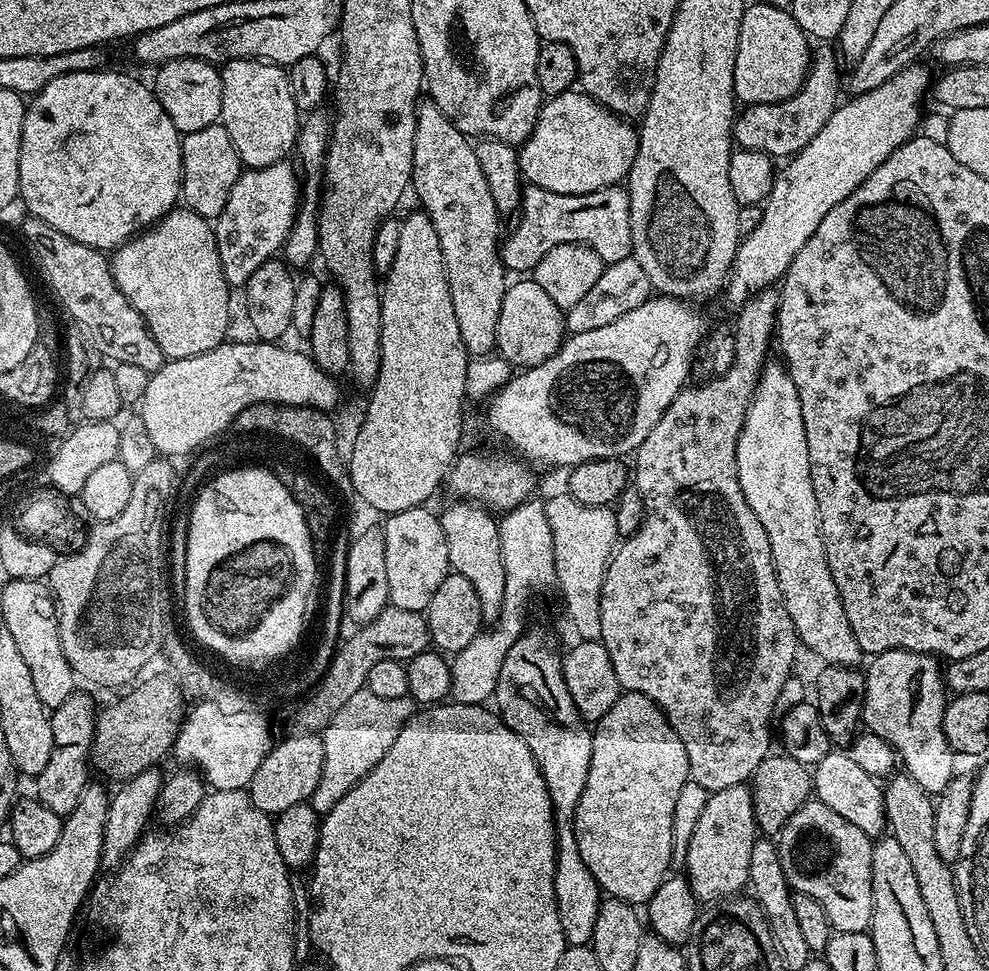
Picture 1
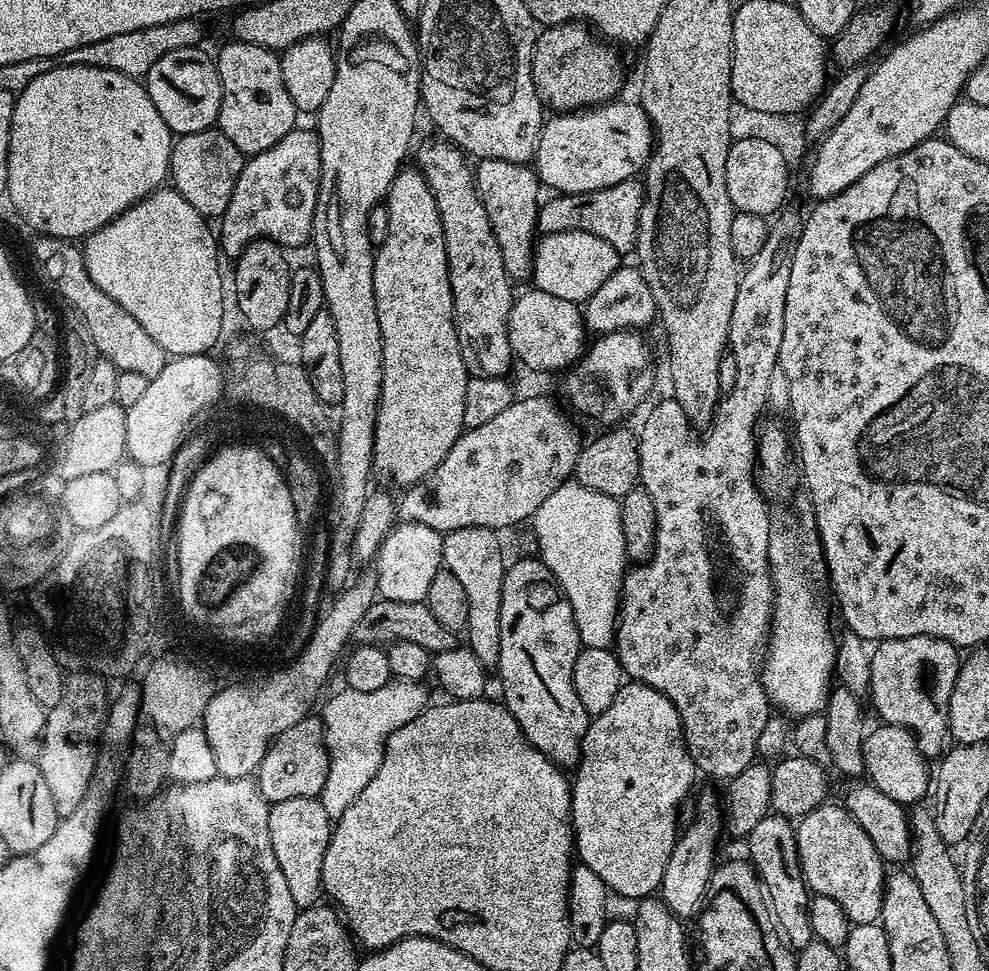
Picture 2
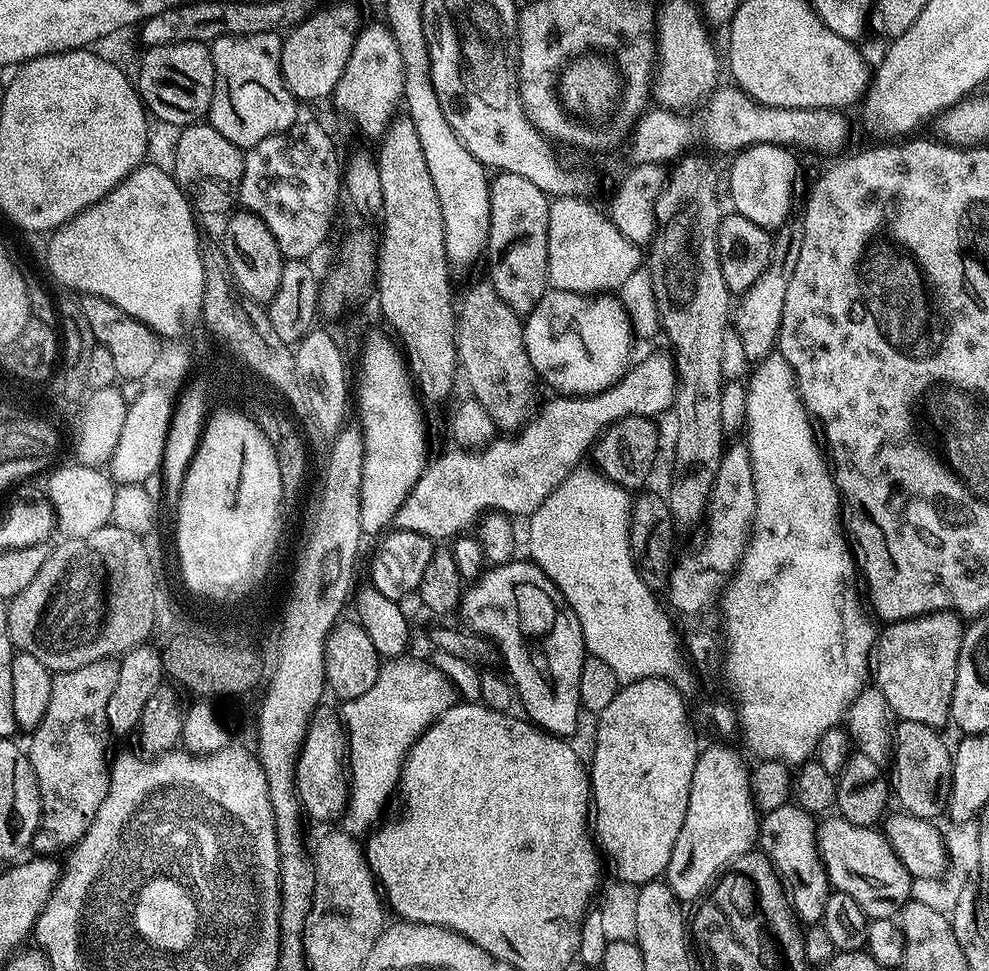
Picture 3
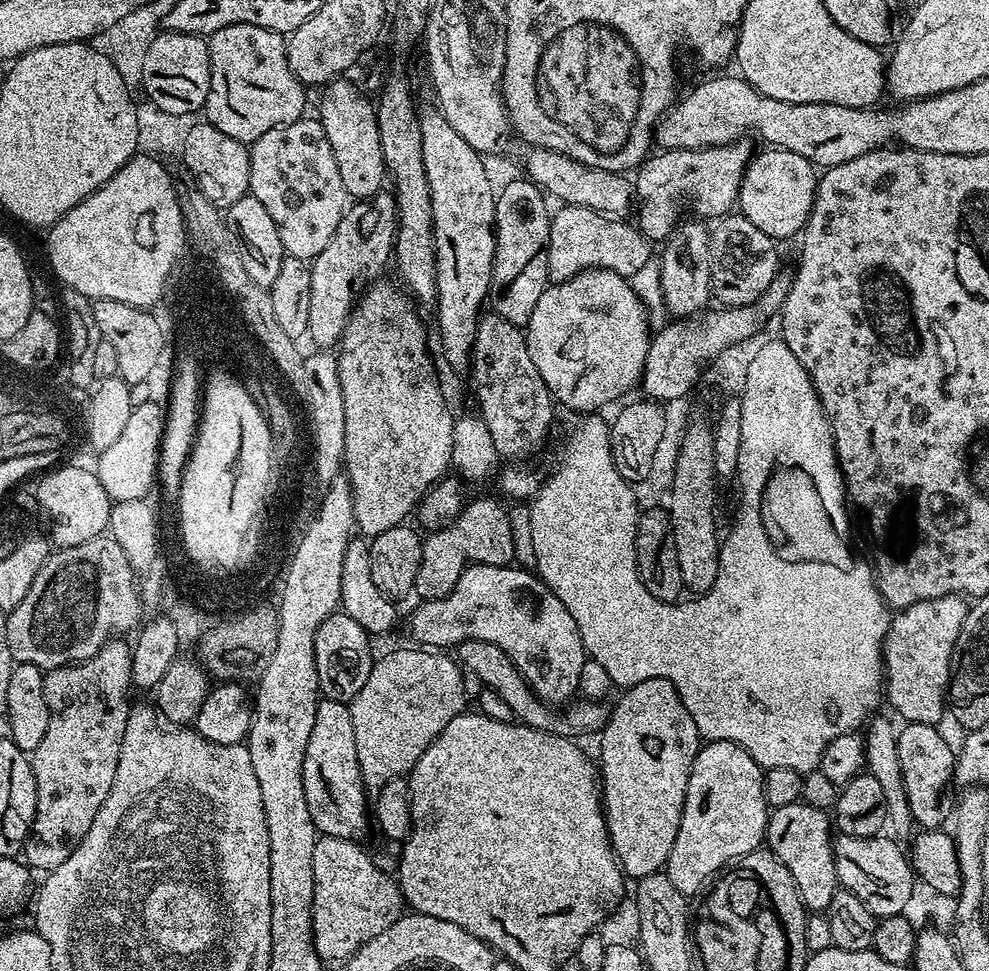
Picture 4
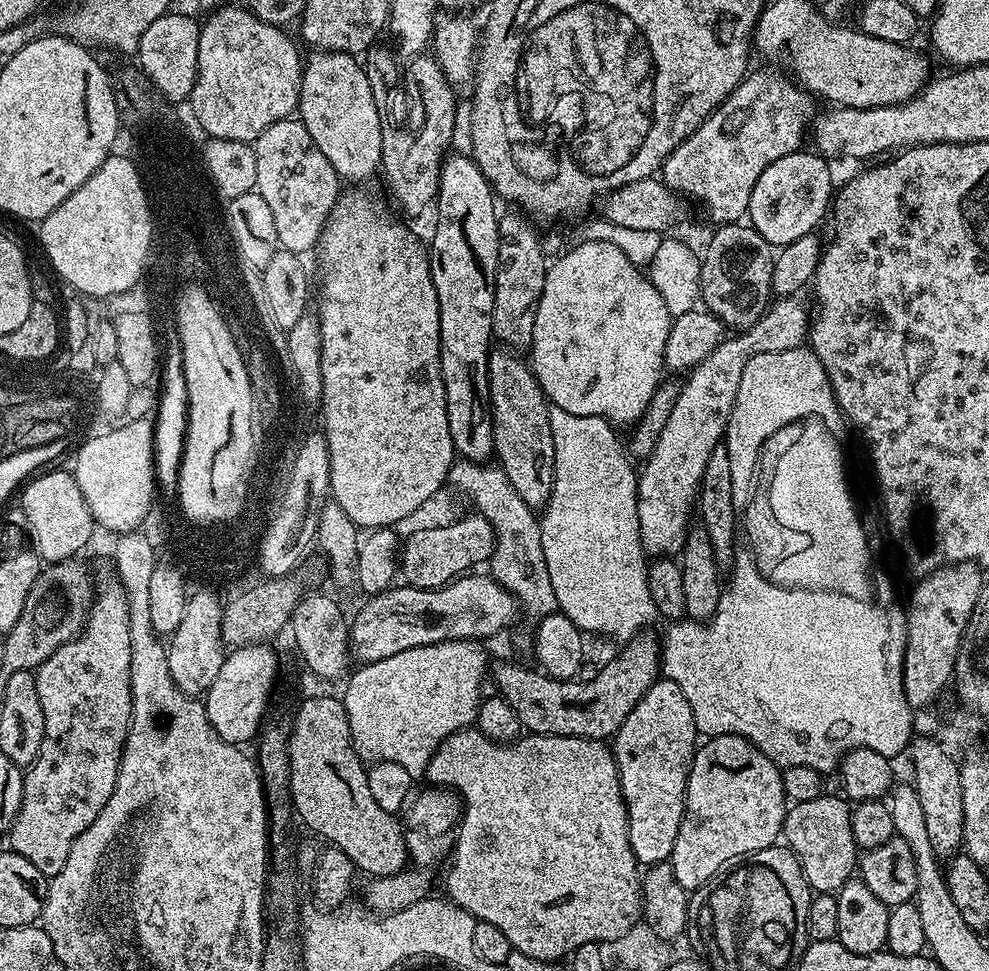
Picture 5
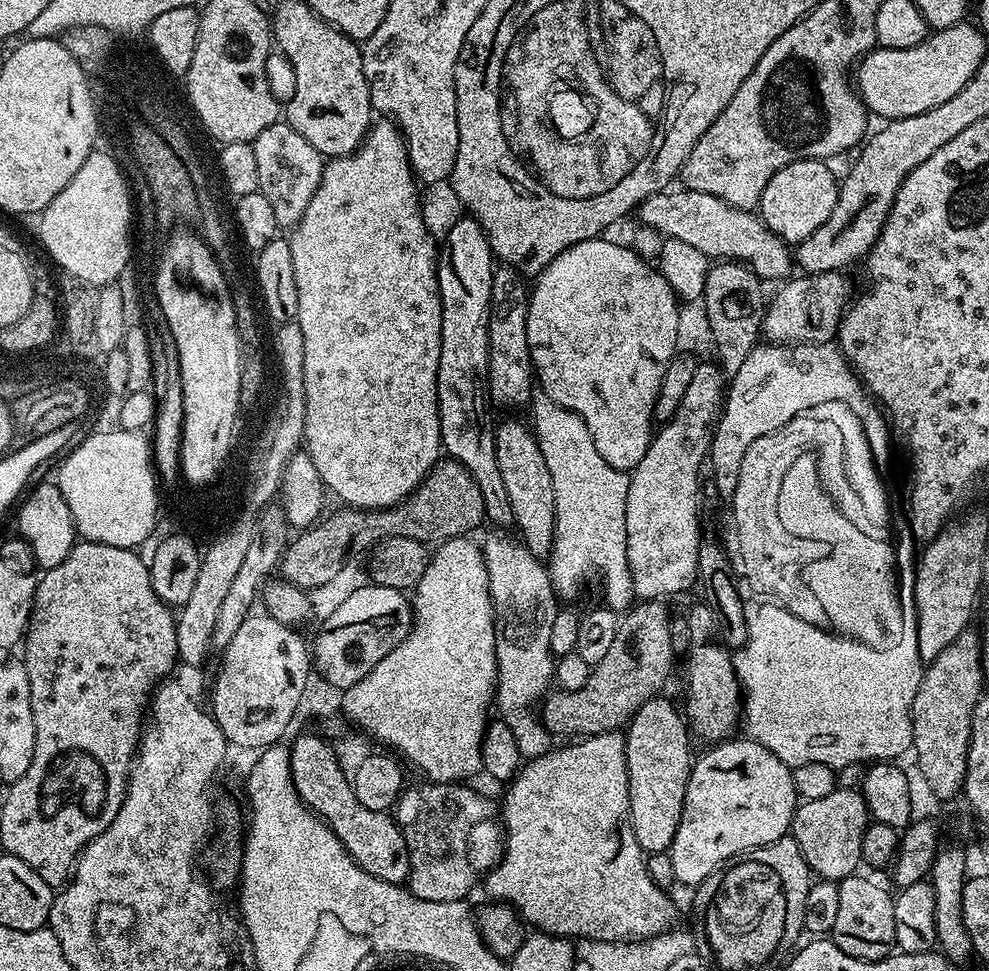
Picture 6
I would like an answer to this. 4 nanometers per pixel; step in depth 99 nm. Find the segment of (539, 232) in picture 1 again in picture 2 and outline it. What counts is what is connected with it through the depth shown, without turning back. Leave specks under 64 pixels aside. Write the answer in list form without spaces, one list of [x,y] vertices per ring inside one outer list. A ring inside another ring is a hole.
[[[639,179],[618,182],[614,186],[606,186],[602,190],[586,194],[556,194],[551,198],[553,200],[545,199],[541,203],[536,219],[537,229],[543,235],[552,235],[558,231],[588,231],[605,239],[620,254],[635,253],[638,218],[642,214],[644,201],[644,185]]]

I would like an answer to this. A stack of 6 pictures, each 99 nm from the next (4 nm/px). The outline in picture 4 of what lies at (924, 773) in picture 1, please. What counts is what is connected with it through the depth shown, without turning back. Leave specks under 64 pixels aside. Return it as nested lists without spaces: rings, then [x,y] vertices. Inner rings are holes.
[[[957,594],[937,600],[919,600],[914,606],[899,609],[891,617],[884,639],[886,700],[896,707],[901,721],[935,725],[944,708],[946,712],[950,681],[954,675],[954,657],[969,607],[969,601]]]

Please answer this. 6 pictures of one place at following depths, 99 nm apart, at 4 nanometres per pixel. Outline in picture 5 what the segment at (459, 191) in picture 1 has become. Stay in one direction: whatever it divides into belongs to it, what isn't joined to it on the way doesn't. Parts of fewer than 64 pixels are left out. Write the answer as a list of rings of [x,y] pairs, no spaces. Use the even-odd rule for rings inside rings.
[[[500,350],[504,352],[489,351],[488,353],[488,406],[492,413],[492,446],[494,449],[495,459],[498,461],[498,467],[506,474],[506,478],[510,482],[510,486],[514,486],[514,490],[518,490],[518,494],[522,494],[522,502],[526,502],[534,510],[543,509],[547,504],[550,494],[552,493],[552,483],[554,482],[554,438],[550,430],[550,414],[548,413],[548,405],[550,403],[540,384],[536,380],[536,376],[532,373],[531,367],[527,363],[524,364],[519,360],[517,353],[512,350]]]

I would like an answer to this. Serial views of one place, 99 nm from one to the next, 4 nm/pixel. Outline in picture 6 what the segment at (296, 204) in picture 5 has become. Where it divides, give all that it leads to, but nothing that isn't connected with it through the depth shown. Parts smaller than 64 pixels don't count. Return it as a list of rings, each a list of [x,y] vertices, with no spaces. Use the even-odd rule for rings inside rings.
[[[287,122],[266,126],[266,130],[251,141],[251,146],[258,165],[259,192],[270,201],[277,225],[285,230],[295,228],[302,214],[306,214],[306,206],[310,206],[310,198],[314,198],[314,190],[318,190],[322,182],[325,157]]]

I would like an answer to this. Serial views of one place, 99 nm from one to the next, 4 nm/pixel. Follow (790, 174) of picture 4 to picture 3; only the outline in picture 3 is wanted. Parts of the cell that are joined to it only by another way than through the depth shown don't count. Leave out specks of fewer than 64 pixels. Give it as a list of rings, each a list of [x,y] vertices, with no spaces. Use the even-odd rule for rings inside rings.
[[[752,144],[742,148],[731,157],[732,169],[726,176],[726,192],[732,195],[732,204],[739,215],[750,218],[758,226],[775,230],[789,219],[792,208],[792,191],[796,188],[796,156],[795,151],[789,150],[782,144]]]

